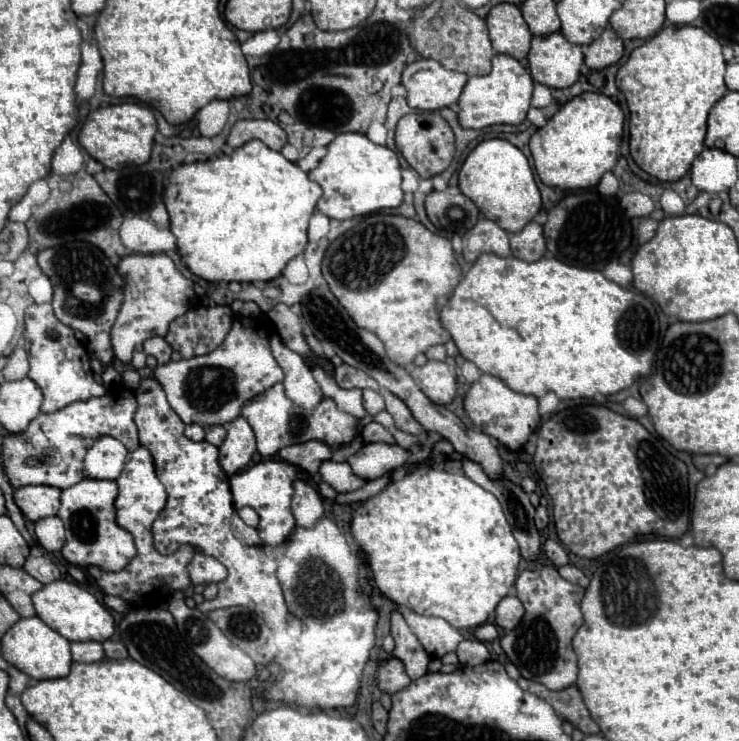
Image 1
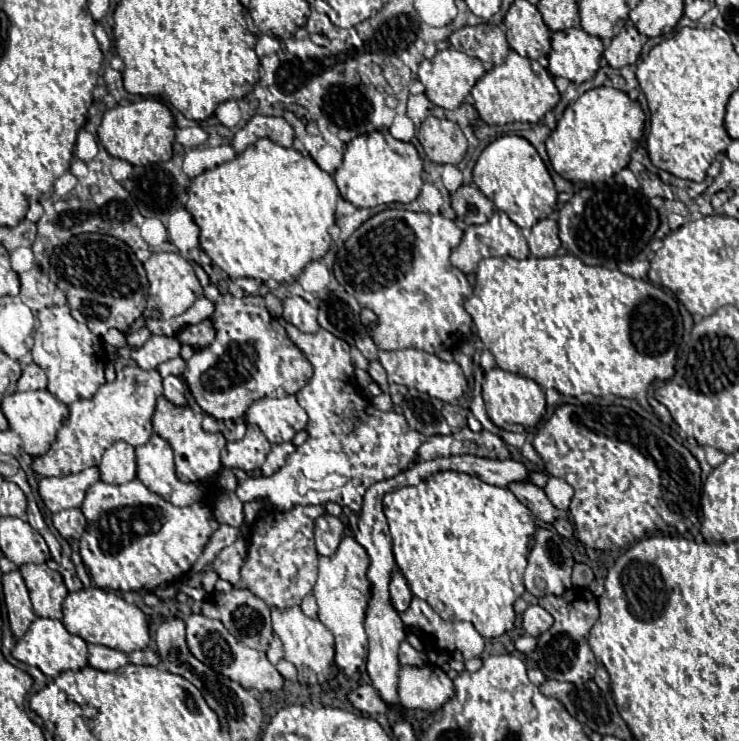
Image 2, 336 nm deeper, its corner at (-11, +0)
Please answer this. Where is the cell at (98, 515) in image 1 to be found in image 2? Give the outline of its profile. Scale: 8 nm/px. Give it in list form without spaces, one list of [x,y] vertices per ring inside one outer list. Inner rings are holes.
[[[137,478],[127,484],[105,484],[105,482],[93,484],[87,490],[81,510],[87,518],[87,530],[79,540],[79,552],[93,582],[105,590],[121,592],[155,590],[157,586],[171,584],[181,576],[187,576],[191,566],[203,554],[203,548],[209,542],[211,534],[219,528],[219,522],[213,518],[213,514],[203,502],[195,502],[185,508],[173,506],[159,494],[151,492]]]

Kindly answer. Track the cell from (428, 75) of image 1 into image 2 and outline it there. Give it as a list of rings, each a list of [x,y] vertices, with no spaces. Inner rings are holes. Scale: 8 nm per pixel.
[[[445,48],[445,50],[439,50],[431,60],[423,60],[419,64],[419,80],[425,84],[425,96],[445,108],[445,110],[455,110],[463,104],[465,96],[471,92],[471,88],[475,86],[475,82],[485,74],[485,66],[479,58],[473,58],[473,56],[467,56],[465,52],[459,52],[455,48]]]

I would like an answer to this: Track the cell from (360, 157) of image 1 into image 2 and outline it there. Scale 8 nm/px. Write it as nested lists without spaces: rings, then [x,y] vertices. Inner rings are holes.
[[[375,130],[347,144],[343,164],[335,172],[335,182],[341,196],[357,208],[375,208],[393,202],[409,204],[423,186],[423,160],[411,142],[395,140],[389,130]]]

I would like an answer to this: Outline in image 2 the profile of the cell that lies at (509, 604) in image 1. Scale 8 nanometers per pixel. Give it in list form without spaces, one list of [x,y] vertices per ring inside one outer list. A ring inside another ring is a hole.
[[[529,606],[523,614],[523,628],[531,636],[541,636],[553,626],[553,616],[541,606]]]

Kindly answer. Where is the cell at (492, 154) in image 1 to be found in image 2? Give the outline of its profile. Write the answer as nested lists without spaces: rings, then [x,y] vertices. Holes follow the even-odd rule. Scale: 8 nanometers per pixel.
[[[501,136],[491,142],[481,152],[473,168],[473,180],[479,190],[493,200],[495,206],[505,214],[513,210],[529,210],[537,220],[541,220],[555,210],[558,192],[551,180],[551,174],[533,144],[521,136]]]

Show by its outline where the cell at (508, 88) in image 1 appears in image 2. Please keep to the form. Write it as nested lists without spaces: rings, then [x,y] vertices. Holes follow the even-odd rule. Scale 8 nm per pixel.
[[[509,50],[507,60],[501,66],[491,68],[485,76],[473,86],[471,96],[479,118],[487,124],[507,124],[507,122],[541,122],[545,112],[555,108],[559,102],[559,90],[553,82],[553,76],[531,58],[519,56],[515,50]]]

